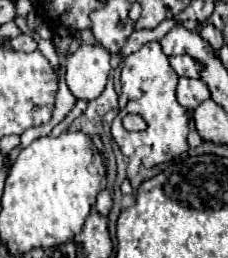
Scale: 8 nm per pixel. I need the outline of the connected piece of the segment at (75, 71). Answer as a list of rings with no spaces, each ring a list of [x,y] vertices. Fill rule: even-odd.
[[[82,43],[76,53],[66,57],[66,83],[76,99],[92,101],[106,85],[112,55],[100,45]]]

